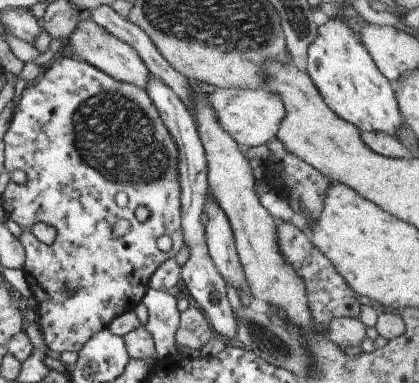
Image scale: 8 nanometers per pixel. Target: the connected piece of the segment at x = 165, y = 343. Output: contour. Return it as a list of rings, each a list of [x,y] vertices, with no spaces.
[[[147,288],[140,301],[147,309],[144,330],[154,343],[155,358],[160,360],[176,353],[174,333],[178,328],[176,299],[165,290]]]

